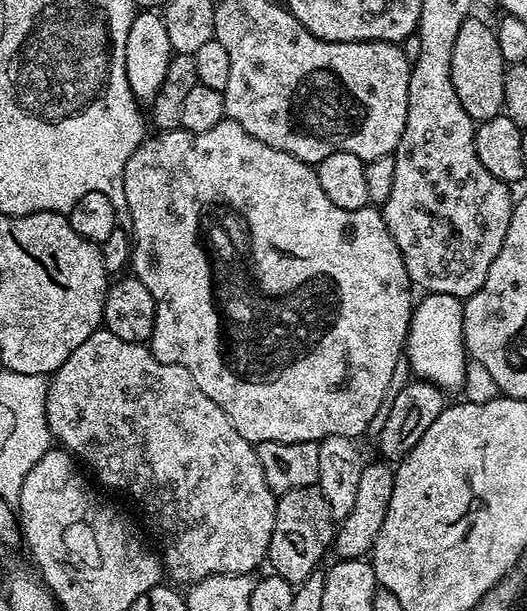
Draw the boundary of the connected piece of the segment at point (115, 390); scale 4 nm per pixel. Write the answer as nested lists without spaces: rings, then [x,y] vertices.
[[[101,326],[94,334],[90,334],[90,338],[86,338],[86,342],[82,342],[82,346],[78,346],[78,350],[74,350],[74,354],[70,354],[70,358],[66,358],[66,362],[62,362],[58,371],[51,373],[48,431],[51,439],[58,442],[59,447],[65,452],[72,453],[81,465],[89,464],[106,487],[129,496],[140,507],[140,512],[144,515],[145,522],[152,527],[154,535],[165,536],[168,539],[161,542],[159,551],[162,553],[167,575],[173,576],[177,580],[175,581],[177,585],[191,586],[202,578],[218,574],[252,574],[257,571],[255,568],[260,563],[263,565],[267,561],[270,538],[274,534],[276,521],[277,493],[273,492],[272,487],[266,482],[266,474],[262,474],[262,462],[258,462],[254,445],[246,438],[242,438],[238,430],[234,430],[230,418],[226,418],[218,402],[213,402],[211,398],[206,398],[206,394],[202,394],[202,389],[198,387],[198,382],[194,382],[186,366],[158,362],[148,344],[122,342],[118,334],[110,334],[107,328]]]

